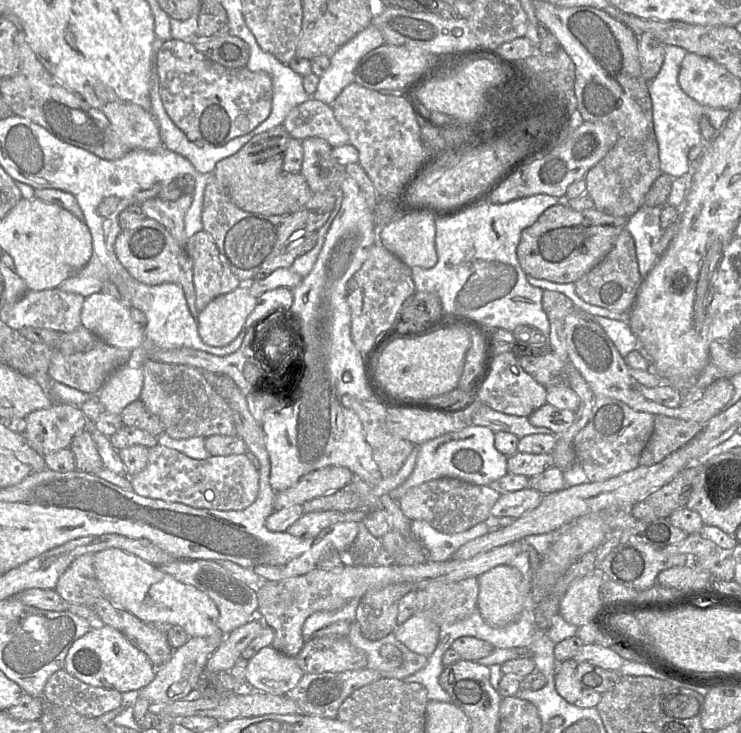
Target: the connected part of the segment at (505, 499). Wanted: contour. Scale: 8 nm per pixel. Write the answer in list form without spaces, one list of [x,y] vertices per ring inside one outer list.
[[[530,487],[500,494],[497,502],[492,506],[490,515],[495,517],[519,518],[528,511],[536,508],[543,498],[543,494]]]

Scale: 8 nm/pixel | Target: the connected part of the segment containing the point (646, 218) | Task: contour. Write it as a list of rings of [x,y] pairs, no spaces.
[[[643,205],[634,215],[628,218],[625,229],[635,241],[636,257],[642,280],[657,263],[659,256],[654,252],[656,244],[664,230],[660,226],[662,207]]]

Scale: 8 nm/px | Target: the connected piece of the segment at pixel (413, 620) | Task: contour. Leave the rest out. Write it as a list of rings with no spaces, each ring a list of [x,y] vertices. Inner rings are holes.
[[[414,614],[393,633],[409,650],[428,658],[437,647],[440,630],[441,627],[427,614]]]

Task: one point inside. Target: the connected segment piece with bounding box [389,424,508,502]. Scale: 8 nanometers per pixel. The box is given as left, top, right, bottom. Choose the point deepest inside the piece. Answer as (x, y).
(469, 454)

